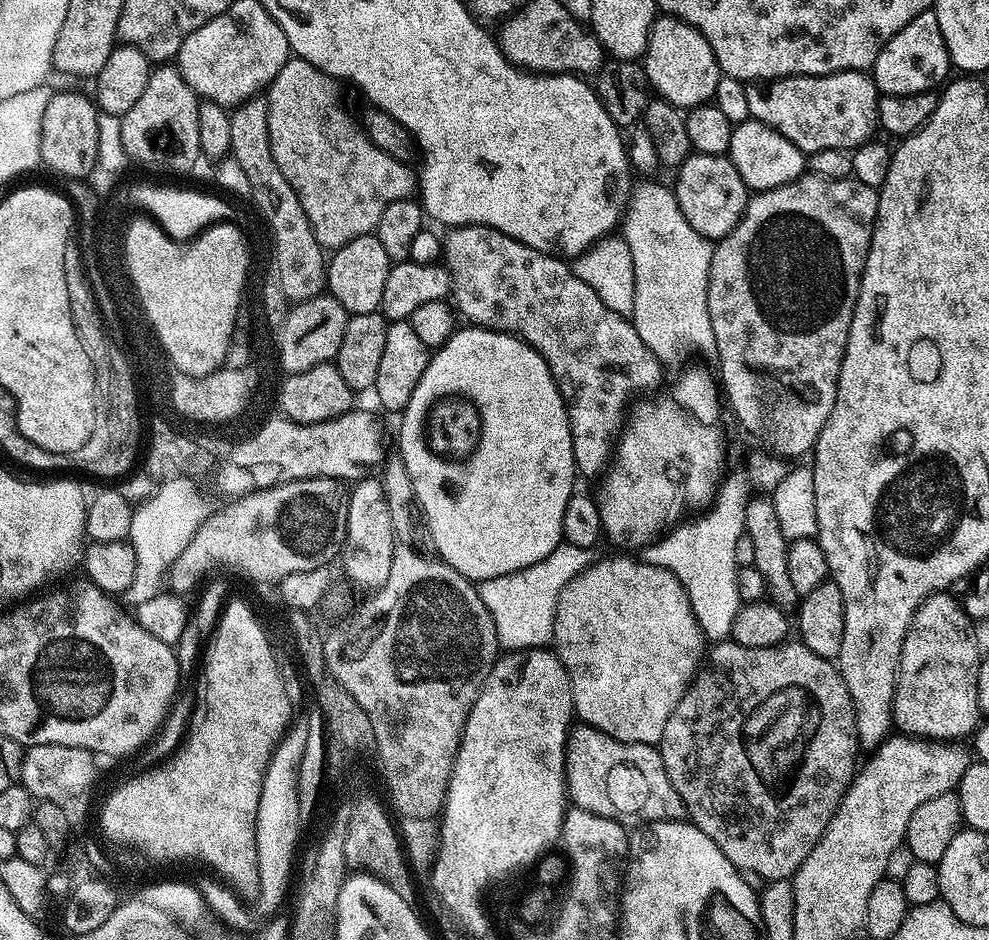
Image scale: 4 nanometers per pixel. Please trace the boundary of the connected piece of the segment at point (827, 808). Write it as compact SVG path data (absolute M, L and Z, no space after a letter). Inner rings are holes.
M735 642L713 643L707 649L702 667L682 694L678 706L674 706L670 718L666 718L666 730L662 730L658 747L666 774L674 790L678 790L684 803L685 813L690 817L691 823L701 828L716 843L718 850L722 850L722 854L726 854L726 858L730 858L730 862L735 868L740 869L741 873L753 872L766 882L787 880L795 876L798 866L806 862L806 854L814 850L826 826L830 826L830 818L834 818L842 798L848 793L853 776L858 771L856 711L852 705L850 690L846 690L846 682L840 677L840 669L833 661L814 654L814 650L810 650L805 644L799 642L785 642L765 648L742 646Z

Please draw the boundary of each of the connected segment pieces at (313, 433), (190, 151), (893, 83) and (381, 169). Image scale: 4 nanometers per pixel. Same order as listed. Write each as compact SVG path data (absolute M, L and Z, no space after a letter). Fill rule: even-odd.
M353 410L333 420L313 424L279 419L266 421L249 440L242 441L225 458L221 468L219 465L215 469L216 484L228 498L306 478L355 482L365 479L364 468L379 469L385 463L384 428L372 412Z
M156 66L149 71L146 90L142 90L138 102L126 110L124 116L119 117L120 133L118 139L124 147L129 161L137 160L148 168L172 167L176 172L188 172L195 166L196 160L201 159L200 143L198 142L198 110L201 101L189 84L181 78L179 71L172 66Z
M929 10L918 14L914 22L902 26L886 46L878 54L870 75L876 87L885 96L890 94L918 94L939 89L949 79L950 61L946 42L942 38L942 30L938 27L935 11ZM948 76L948 77L947 77Z
M289 58L266 89L272 157L278 162L278 170L286 174L286 182L294 186L294 194L298 194L298 202L302 202L302 210L306 210L306 218L325 250L341 248L354 238L375 233L382 210L390 202L409 199L418 188L417 173L413 169L411 172L405 161L390 158L370 142L361 121L348 113L340 88L341 81L335 76L326 75L305 60Z

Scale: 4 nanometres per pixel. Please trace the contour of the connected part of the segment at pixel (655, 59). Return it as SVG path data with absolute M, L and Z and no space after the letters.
M657 15L648 35L648 45L642 57L642 65L647 76L647 83L657 88L659 95L668 103L681 110L697 108L700 104L709 103L716 95L716 87L722 75L718 62L714 58L714 50L710 50L710 42L694 26L679 20L677 16Z

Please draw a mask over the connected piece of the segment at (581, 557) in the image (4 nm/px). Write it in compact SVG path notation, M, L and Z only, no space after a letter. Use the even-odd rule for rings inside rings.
M559 544L542 562L526 566L514 574L502 574L502 578L479 581L480 597L494 618L496 637L501 649L543 648L552 644L554 614L560 592L569 581L584 571L590 563L589 549L573 544Z

